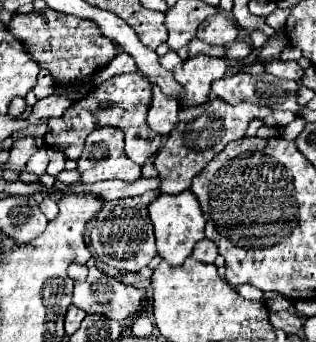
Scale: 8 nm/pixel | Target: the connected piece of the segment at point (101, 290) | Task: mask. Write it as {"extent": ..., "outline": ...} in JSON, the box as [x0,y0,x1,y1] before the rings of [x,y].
{"extent":[72,266,144,322],"outline":[[[96,266],[90,268],[84,282],[74,282],[72,304],[82,308],[86,314],[102,314],[120,322],[130,314],[138,312],[142,300],[144,294],[138,288],[126,286],[102,274]]]}

